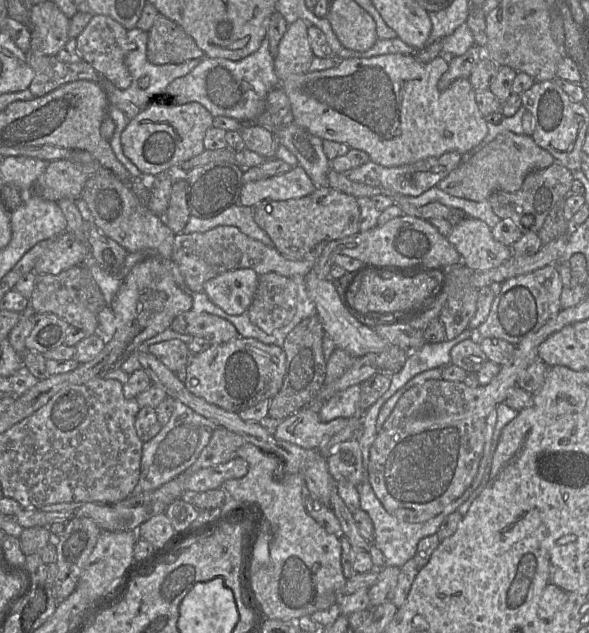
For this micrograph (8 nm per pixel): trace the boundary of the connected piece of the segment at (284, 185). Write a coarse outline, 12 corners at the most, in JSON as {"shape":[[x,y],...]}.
{"shape":[[298,165],[244,183],[239,202],[301,198],[315,190]]}

